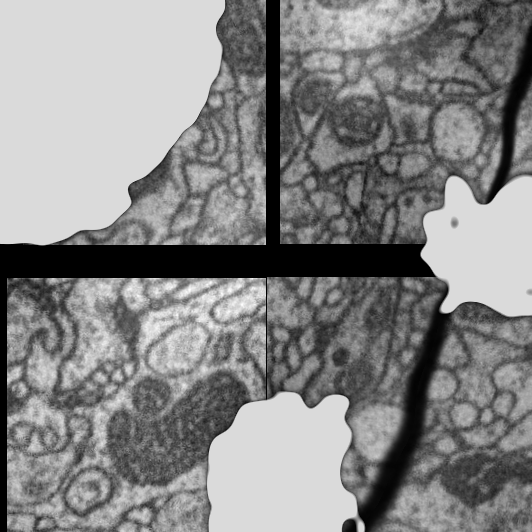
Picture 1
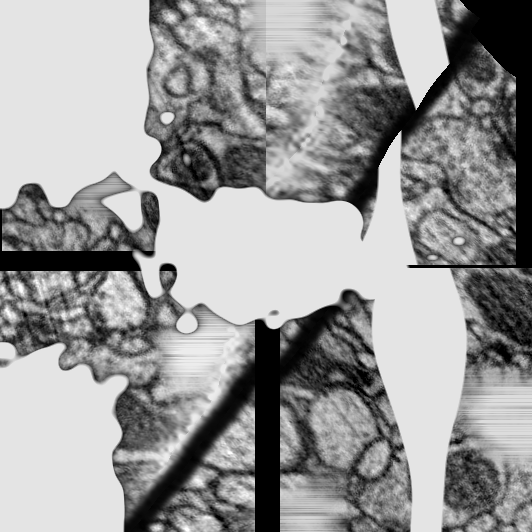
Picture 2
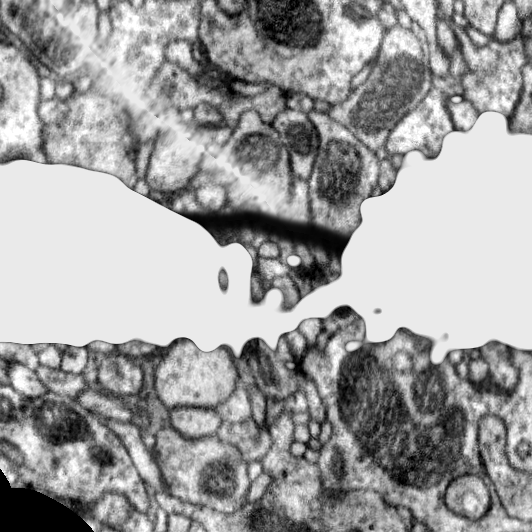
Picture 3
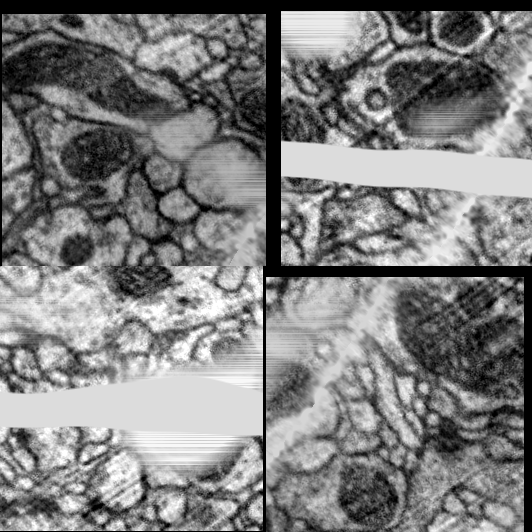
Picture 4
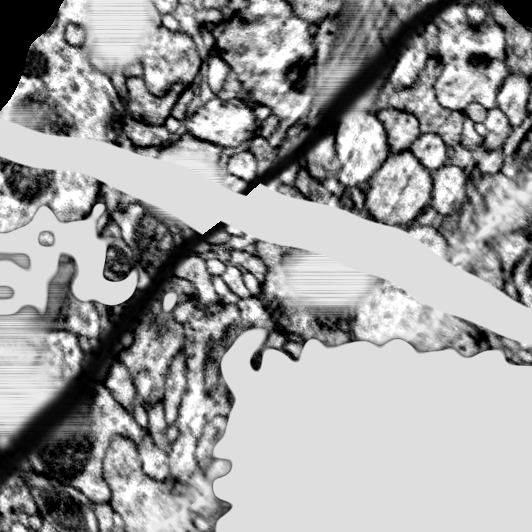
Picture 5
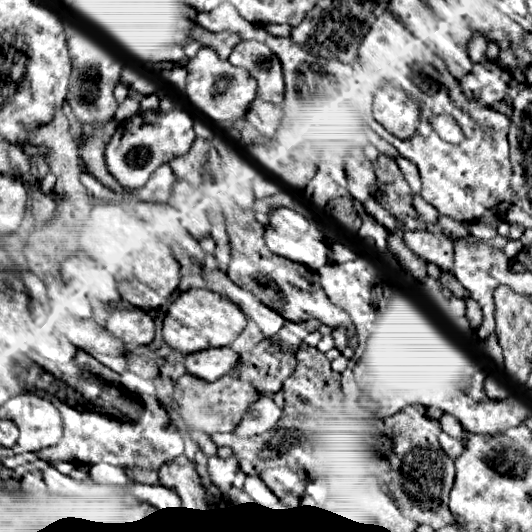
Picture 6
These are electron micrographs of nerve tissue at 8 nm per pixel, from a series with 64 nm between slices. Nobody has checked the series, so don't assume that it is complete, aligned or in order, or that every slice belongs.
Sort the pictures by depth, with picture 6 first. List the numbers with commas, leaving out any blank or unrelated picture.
6, 3, 1, 5, 2, 4

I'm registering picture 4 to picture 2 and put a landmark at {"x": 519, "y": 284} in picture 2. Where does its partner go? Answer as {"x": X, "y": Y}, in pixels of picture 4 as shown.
{"x": 448, "y": 318}

